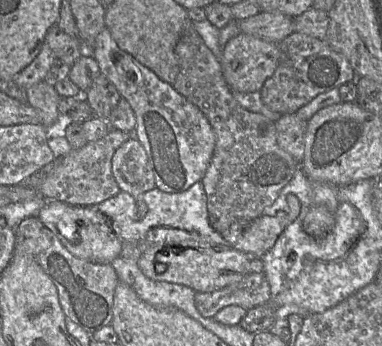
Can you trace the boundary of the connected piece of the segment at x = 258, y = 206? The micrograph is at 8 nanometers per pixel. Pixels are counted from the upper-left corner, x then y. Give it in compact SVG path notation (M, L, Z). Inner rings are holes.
M193 24L186 26L175 46L175 52L180 70L172 84L173 88L204 114L216 137L212 158L201 180L207 198L209 223L226 240L226 245L234 247L247 226L278 198L281 190L301 168L301 161L279 146L275 122L260 113L246 110L235 100L225 82L219 60L205 45Z

